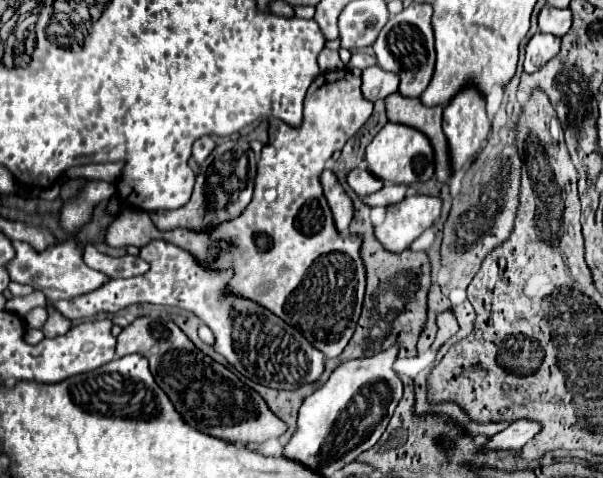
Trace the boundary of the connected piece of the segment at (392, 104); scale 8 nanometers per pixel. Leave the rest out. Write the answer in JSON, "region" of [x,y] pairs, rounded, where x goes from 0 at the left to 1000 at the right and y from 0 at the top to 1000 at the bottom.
{"region":[[[658,195],[645,199],[638,207],[638,220],[642,220],[642,249],[648,257],[665,257],[708,282],[721,320],[721,374],[741,383],[748,374],[748,354],[745,354],[741,291],[731,274],[735,224],[705,224],[695,207],[675,207]]]}

